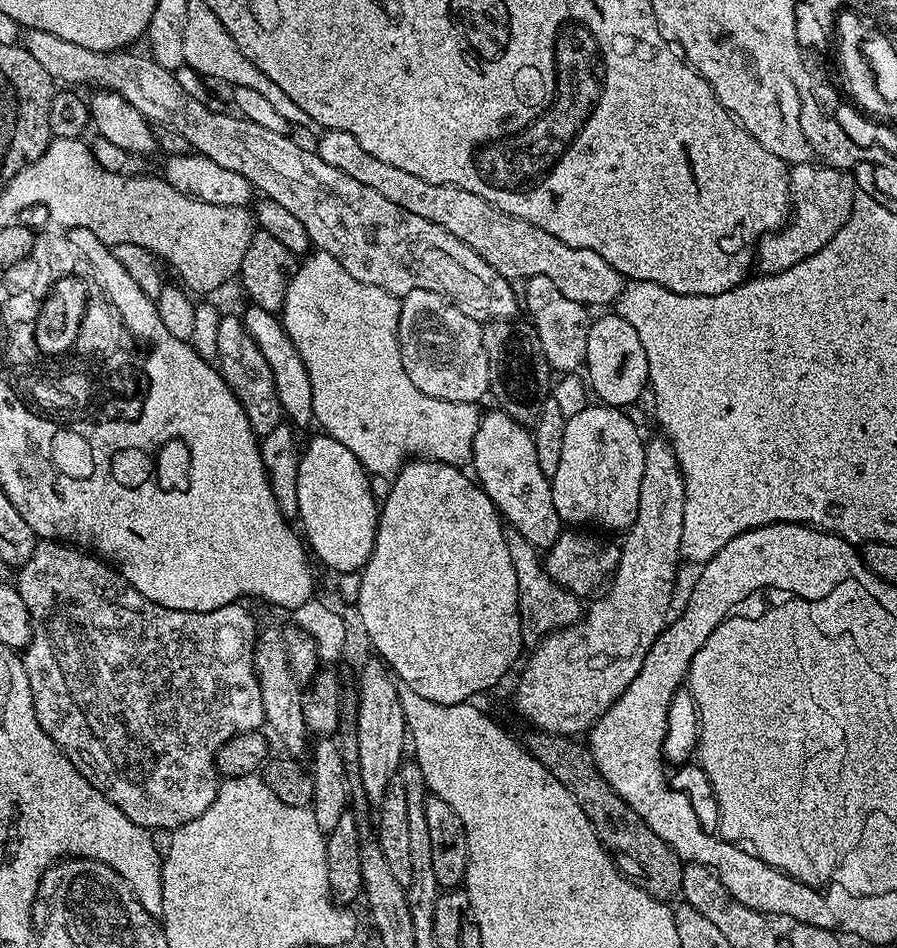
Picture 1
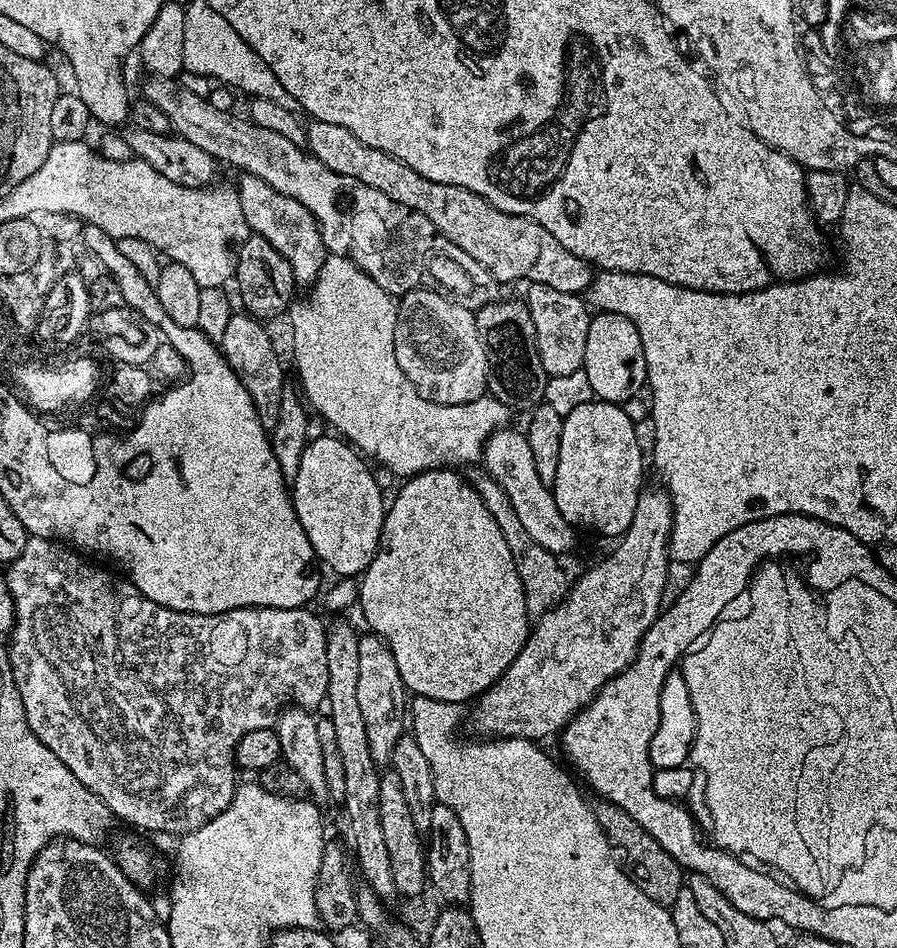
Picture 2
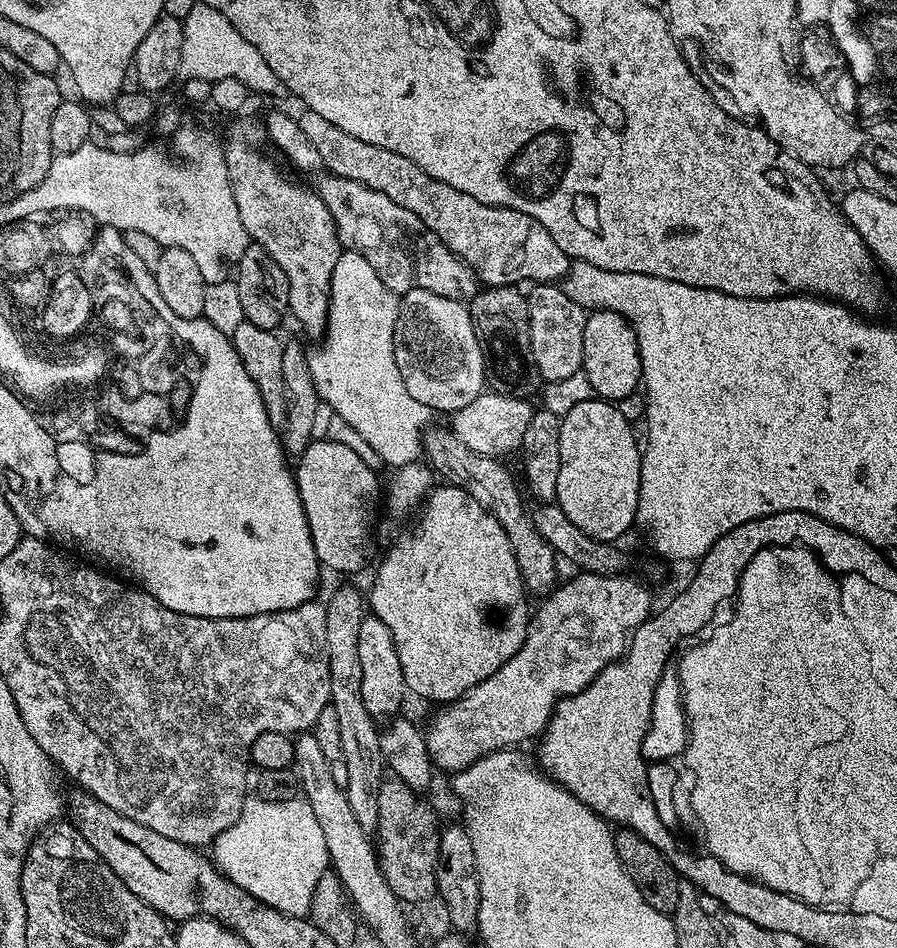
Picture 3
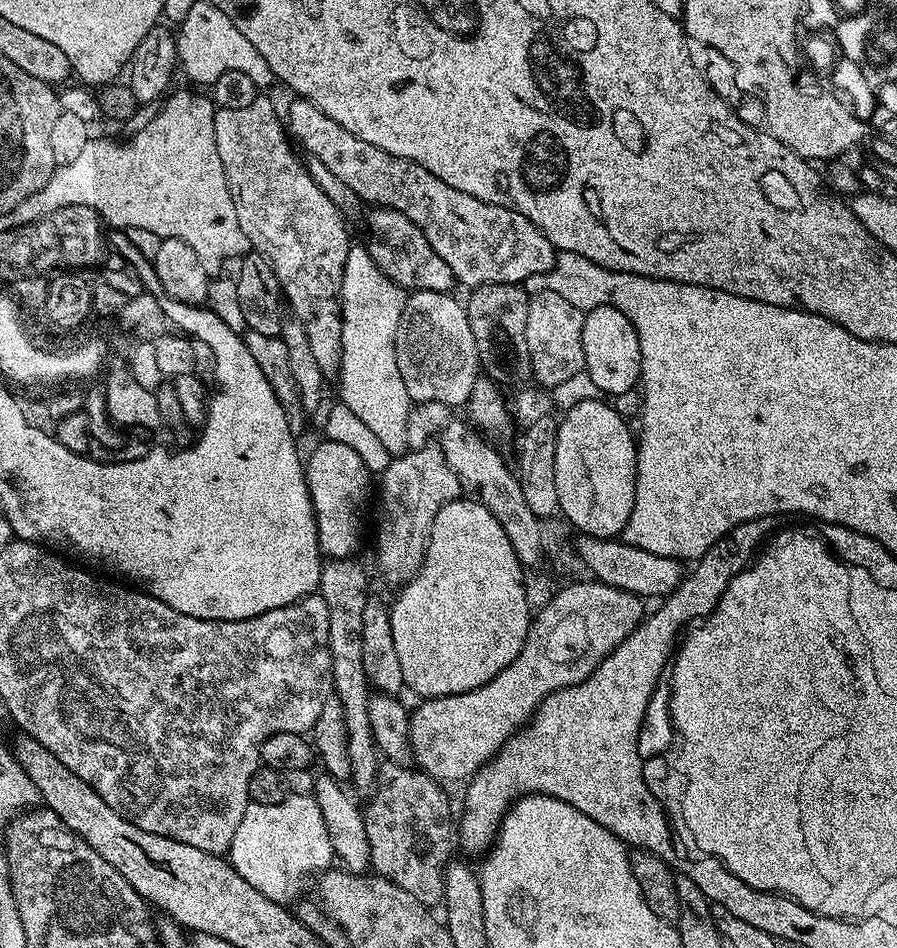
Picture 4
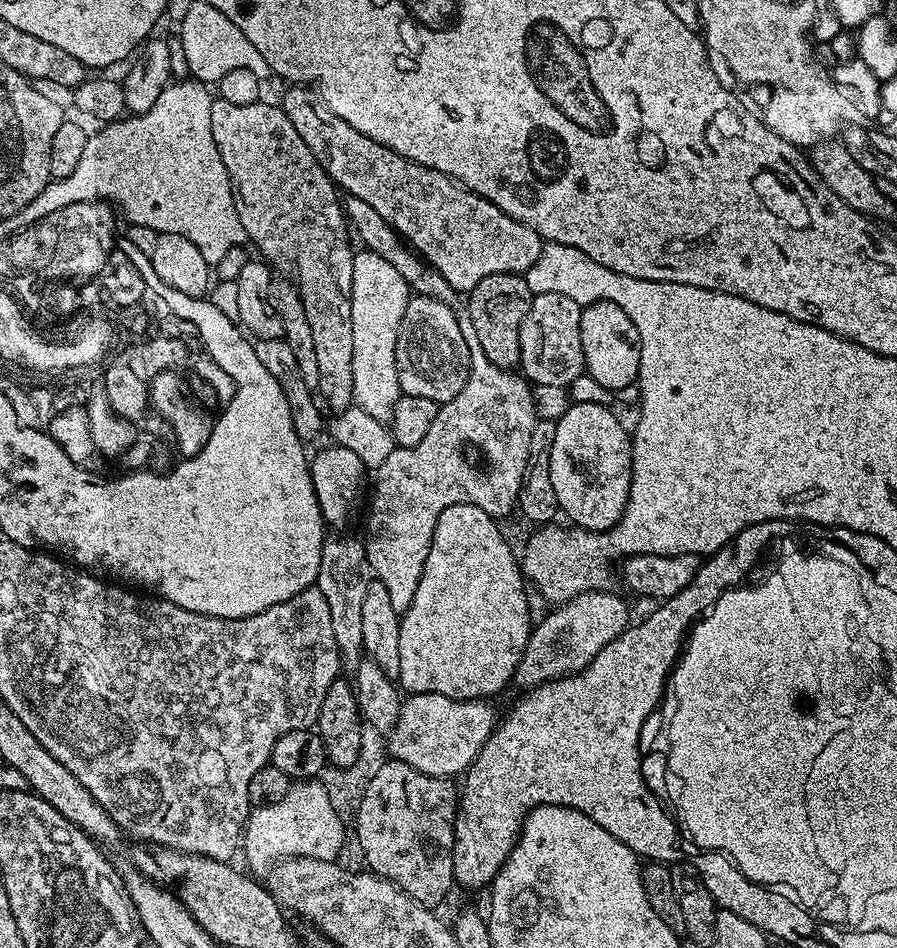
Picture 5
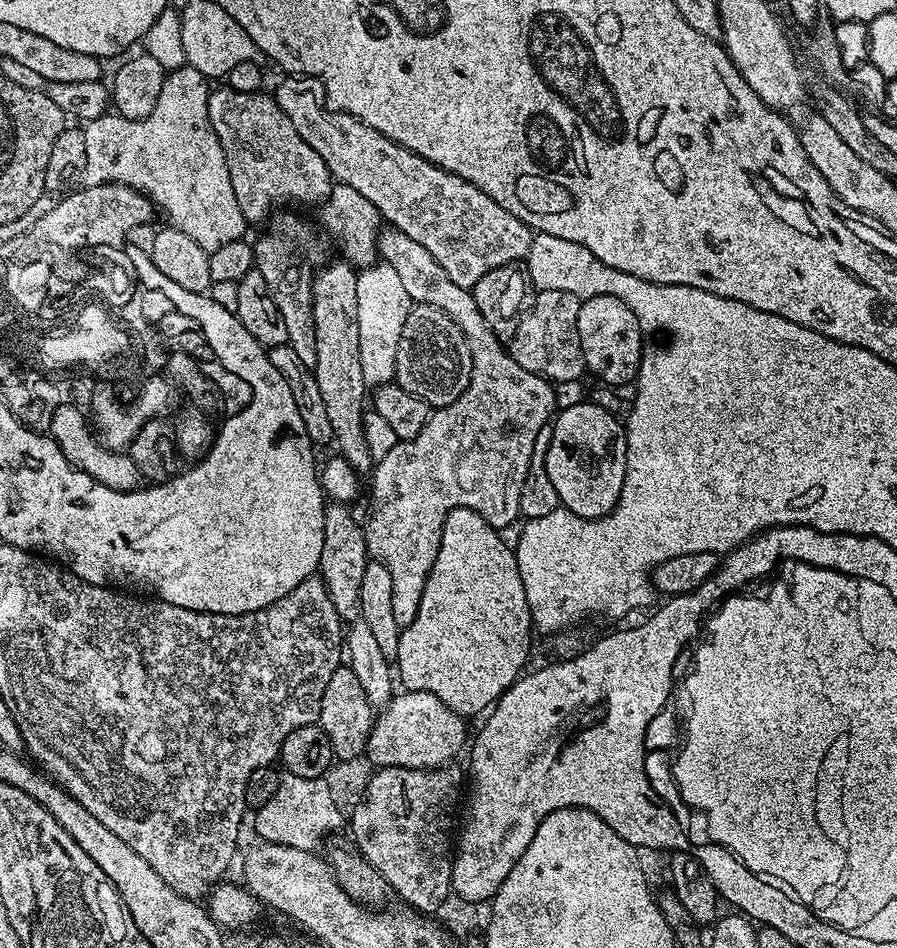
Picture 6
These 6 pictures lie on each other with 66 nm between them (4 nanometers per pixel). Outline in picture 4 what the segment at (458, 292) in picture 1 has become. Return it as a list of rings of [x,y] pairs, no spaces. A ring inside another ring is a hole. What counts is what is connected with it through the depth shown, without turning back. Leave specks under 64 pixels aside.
[[[373,207],[368,216],[368,232],[372,237],[366,241],[368,253],[374,262],[393,282],[405,290],[419,290],[421,292],[453,291],[452,284],[457,283],[456,275],[434,254],[434,246],[426,242],[426,234],[410,218],[393,208]]]

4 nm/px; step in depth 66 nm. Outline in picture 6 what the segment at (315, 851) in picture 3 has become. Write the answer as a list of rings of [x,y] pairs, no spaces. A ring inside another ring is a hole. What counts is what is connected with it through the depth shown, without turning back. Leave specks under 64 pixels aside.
[[[281,775],[278,790],[274,790],[274,798],[266,802],[266,806],[255,809],[256,832],[261,841],[282,846],[294,846],[298,850],[311,852],[319,849],[327,832],[336,832],[345,827],[345,813],[330,798],[329,787],[323,778],[298,778],[297,776]]]

